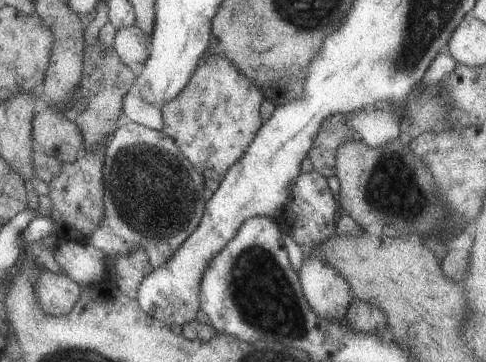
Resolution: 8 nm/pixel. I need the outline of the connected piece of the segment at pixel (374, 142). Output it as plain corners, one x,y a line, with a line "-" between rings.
360,110
350,113
347,117
347,124
360,133
360,141
369,148
378,149
389,141
402,138
398,128
400,120
393,116
388,110

